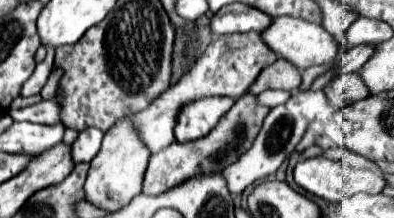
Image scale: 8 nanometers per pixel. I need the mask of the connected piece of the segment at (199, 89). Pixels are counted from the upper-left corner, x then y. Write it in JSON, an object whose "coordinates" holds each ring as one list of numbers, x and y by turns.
{"coordinates":[[252,31,246,35,226,35,224,39,214,39,208,49,194,61,192,69,172,87,168,87,148,109,136,115,138,131,142,139,148,143,152,153,174,143,174,129,178,123,178,115,186,103,204,99,204,97,242,97,250,85,258,79,262,69,276,61,276,53,262,41,260,33]]}

